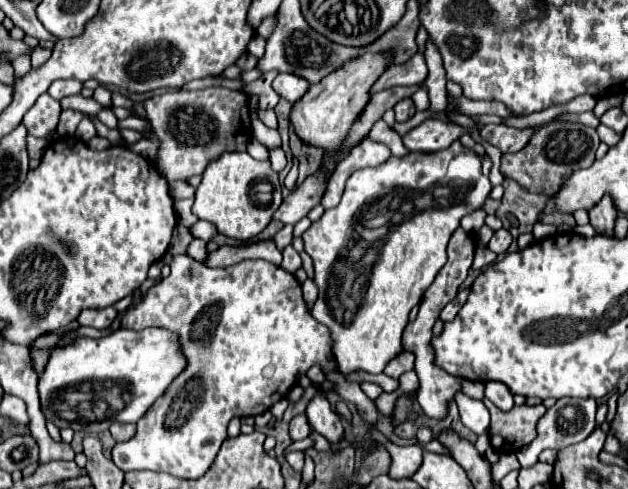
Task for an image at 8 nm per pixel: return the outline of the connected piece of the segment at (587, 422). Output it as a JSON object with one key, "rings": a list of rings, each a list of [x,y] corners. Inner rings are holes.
{"rings":[[[565,397],[565,399],[557,399],[557,403],[547,409],[547,413],[543,415],[543,419],[537,425],[537,437],[525,445],[523,449],[515,451],[521,467],[531,467],[537,463],[537,457],[543,449],[561,449],[573,443],[579,443],[583,439],[589,437],[589,433],[595,429],[595,411],[597,411],[597,403],[593,397],[585,397],[585,399],[577,399],[577,397]]]}

